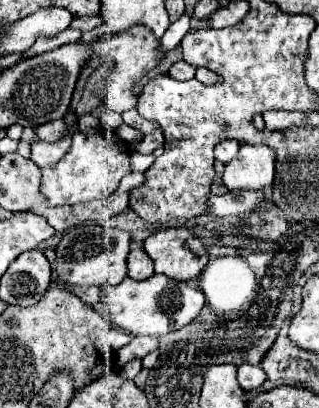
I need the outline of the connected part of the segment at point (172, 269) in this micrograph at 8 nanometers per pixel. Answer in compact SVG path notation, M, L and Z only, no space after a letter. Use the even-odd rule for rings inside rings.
M185 227L159 229L145 239L143 247L155 263L155 273L177 281L197 277L209 261L203 239Z

